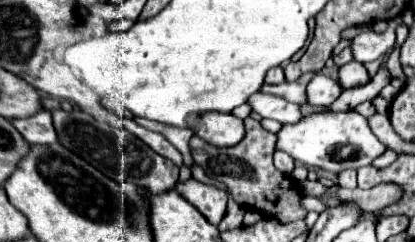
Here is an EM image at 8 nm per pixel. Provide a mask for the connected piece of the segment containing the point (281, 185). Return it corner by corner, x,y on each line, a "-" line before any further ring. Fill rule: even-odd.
246,117
244,125
246,125
246,137
242,139
242,143
238,143
238,147
220,149
216,145
206,143
202,137
194,135
190,139
190,149
196,165
200,165
208,177
226,183
234,201
244,209
260,211
264,213
264,217
276,219
278,223
304,219
308,211
300,203
302,197
300,185
292,177
280,173
272,163
276,135
266,131
254,117

